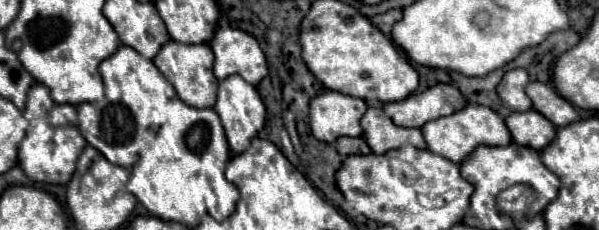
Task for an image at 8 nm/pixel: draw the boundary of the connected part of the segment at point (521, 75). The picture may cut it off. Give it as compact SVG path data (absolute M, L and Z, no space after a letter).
M512 69L504 75L504 79L496 87L496 91L498 91L498 97L500 97L502 105L508 111L522 113L526 109L532 109L532 101L526 95L526 85L528 85L526 69Z

